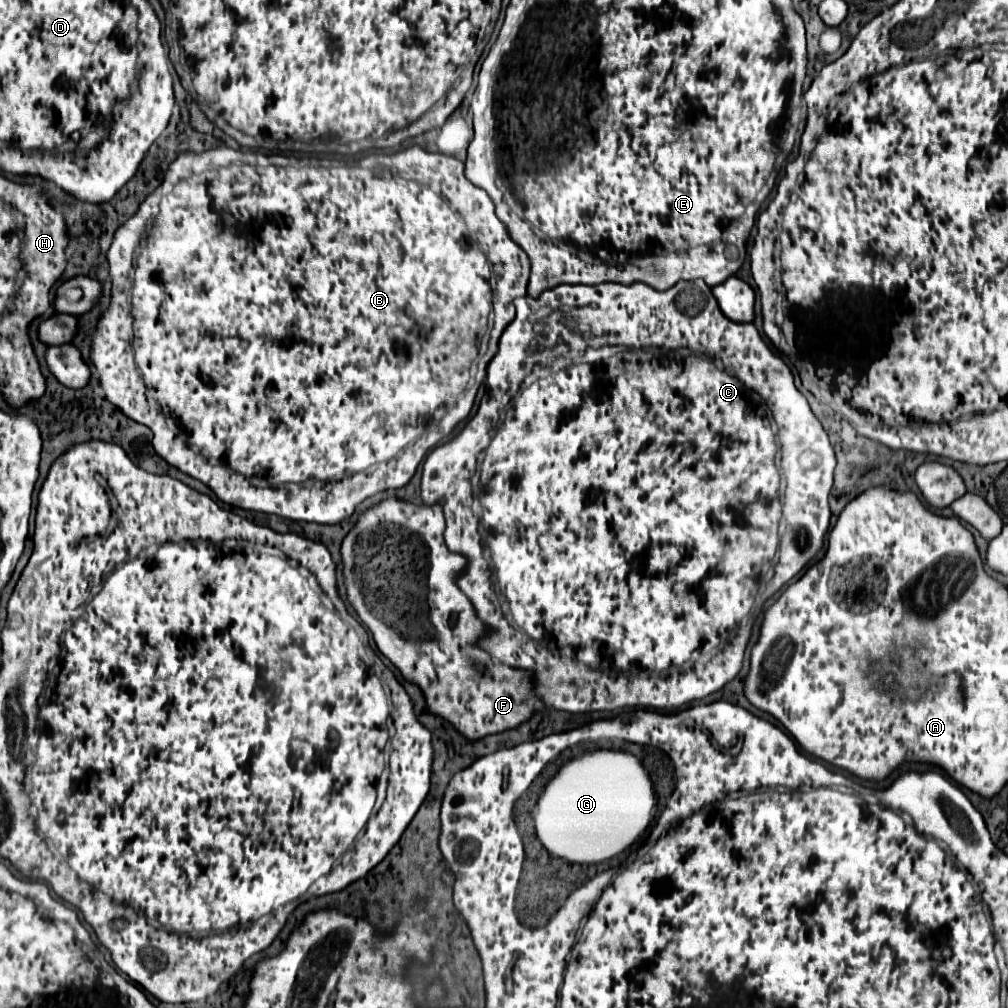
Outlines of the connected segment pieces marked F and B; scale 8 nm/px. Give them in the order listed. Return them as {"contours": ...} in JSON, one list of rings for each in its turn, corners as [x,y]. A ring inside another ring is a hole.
{"contours":[[[[388,498],[388,500],[382,500],[378,506],[366,510],[360,518],[358,518],[358,524],[356,528],[352,528],[352,532],[344,538],[342,542],[342,558],[344,558],[344,580],[346,580],[346,590],[348,590],[348,600],[354,604],[354,610],[358,612],[362,624],[366,624],[374,636],[374,642],[378,646],[378,650],[402,672],[404,678],[416,682],[422,690],[424,690],[424,696],[426,696],[426,702],[428,702],[428,708],[430,712],[446,718],[448,722],[452,722],[456,726],[456,730],[460,730],[466,738],[470,740],[478,740],[478,738],[484,738],[488,734],[496,734],[496,732],[504,732],[508,728],[516,728],[520,722],[528,720],[532,716],[532,712],[536,710],[536,704],[538,704],[538,698],[530,686],[530,678],[526,678],[526,674],[522,674],[522,670],[510,670],[508,666],[502,666],[498,662],[490,662],[490,654],[486,654],[482,648],[474,646],[472,642],[478,640],[482,636],[482,624],[478,622],[476,618],[476,612],[472,608],[472,602],[460,592],[460,588],[456,586],[456,576],[464,570],[466,566],[466,560],[460,556],[460,554],[454,554],[446,548],[444,544],[444,538],[442,538],[442,532],[444,532],[444,516],[442,516],[442,506],[436,504],[436,506],[414,506],[410,502],[402,502],[402,500],[396,500],[396,498]]],[[[224,144],[204,152],[192,152],[192,150],[190,152],[182,152],[170,164],[168,172],[164,173],[162,184],[140,204],[138,212],[126,224],[122,224],[116,230],[114,240],[112,240],[110,250],[108,250],[106,256],[108,256],[108,264],[110,264],[108,270],[110,270],[110,280],[112,280],[112,296],[110,296],[110,306],[98,318],[96,334],[90,338],[90,360],[96,366],[100,388],[104,392],[104,396],[118,410],[122,410],[128,418],[132,418],[132,420],[136,420],[140,424],[146,424],[154,432],[154,442],[152,444],[154,444],[154,450],[156,450],[158,456],[162,456],[168,464],[176,466],[178,470],[190,474],[192,478],[204,482],[222,502],[226,502],[230,506],[236,506],[236,508],[244,508],[244,510],[276,514],[276,516],[282,516],[282,518],[288,518],[288,520],[304,520],[304,522],[318,522],[318,524],[338,524],[338,522],[350,518],[354,514],[356,506],[360,502],[364,502],[366,498],[370,498],[370,496],[374,496],[378,492],[390,490],[390,488],[406,486],[410,482],[410,478],[414,476],[418,464],[426,456],[426,452],[430,448],[438,446],[446,436],[452,434],[452,430],[460,422],[469,417],[468,414],[470,414],[470,408],[473,407],[476,396],[474,398],[462,398],[462,390],[472,386],[474,376],[478,372],[478,364],[489,348],[489,341],[498,340],[499,344],[504,328],[514,320],[514,298],[526,294],[526,284],[528,284],[528,276],[530,276],[530,262],[528,262],[526,252],[512,240],[506,224],[496,216],[496,206],[494,206],[494,200],[488,196],[488,192],[478,188],[478,186],[474,186],[466,178],[464,162],[460,162],[454,156],[440,154],[440,152],[426,152],[418,144],[412,144],[412,146],[400,150],[400,152],[392,154],[392,156],[371,153],[356,162],[347,162],[347,166],[337,164],[336,159],[321,159],[309,156],[296,158],[296,156],[288,156],[282,153],[264,154],[258,150],[234,150]]]]}

